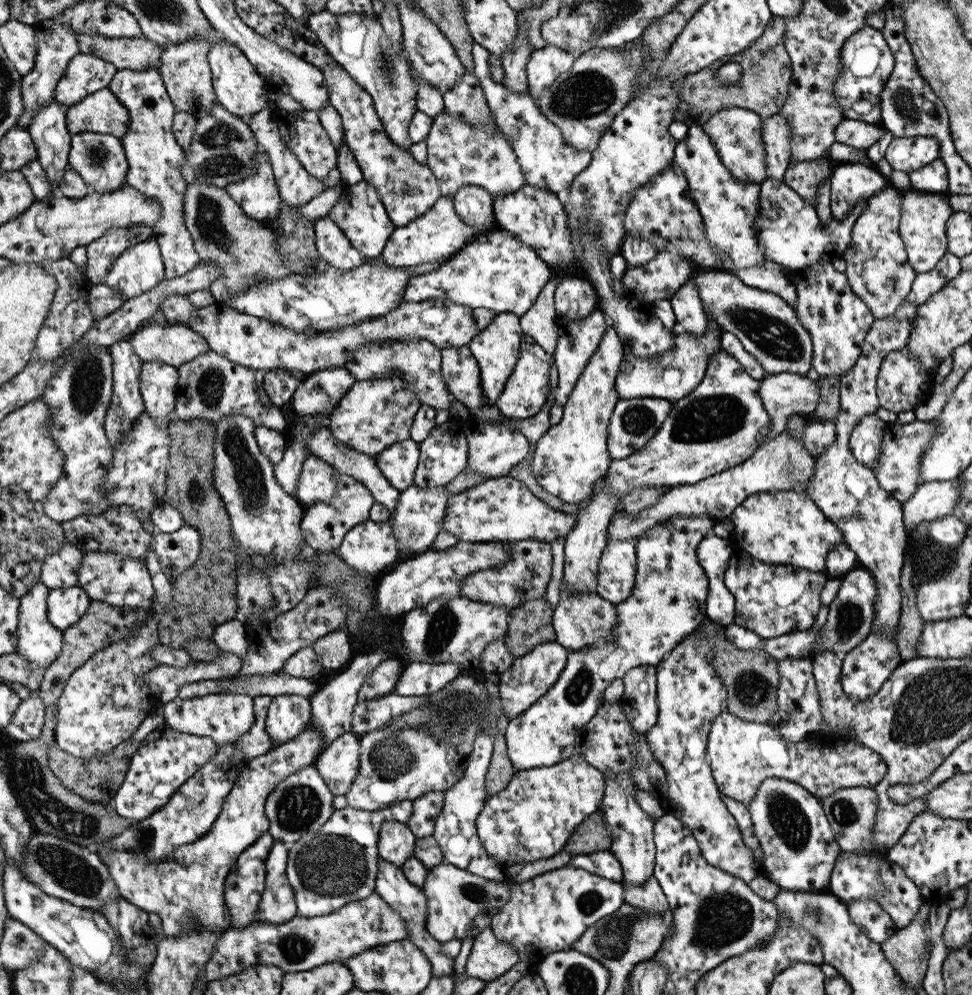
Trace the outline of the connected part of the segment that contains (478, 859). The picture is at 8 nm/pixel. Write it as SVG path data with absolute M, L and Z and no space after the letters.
M479 730L478 738L475 738L474 742L474 752L468 755L468 760L465 762L467 770L462 780L445 792L446 801L442 812L435 820L433 837L439 844L446 863L482 876L487 881L504 882L507 879L504 867L491 854L488 854L483 842L480 842L476 823L488 802L485 778L493 753L493 739L488 731Z

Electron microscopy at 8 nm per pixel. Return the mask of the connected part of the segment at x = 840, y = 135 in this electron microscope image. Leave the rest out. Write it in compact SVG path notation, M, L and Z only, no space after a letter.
M842 119L835 126L835 142L853 146L858 150L868 150L875 146L885 133L881 125L870 124L861 120Z

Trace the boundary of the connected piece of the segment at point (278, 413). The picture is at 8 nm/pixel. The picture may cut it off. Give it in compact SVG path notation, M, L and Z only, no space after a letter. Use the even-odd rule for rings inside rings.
M209 349L208 352L196 356L190 362L186 362L178 368L179 381L176 391L176 404L173 410L173 419L182 420L210 420L214 422L214 425L218 426L218 423L225 417L234 413L242 413L250 415L256 422L256 426L267 426L272 430L278 432L287 432L288 420L286 413L282 410L282 407L276 406L271 402L270 397L265 393L263 389L263 378L265 371L252 370L245 366L240 366L239 363L232 362L224 355L216 354L216 351Z

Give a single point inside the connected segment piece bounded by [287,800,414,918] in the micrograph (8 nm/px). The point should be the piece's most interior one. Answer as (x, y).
(338, 864)

